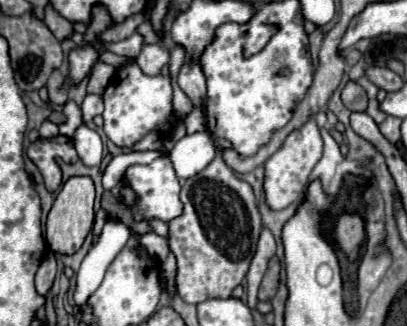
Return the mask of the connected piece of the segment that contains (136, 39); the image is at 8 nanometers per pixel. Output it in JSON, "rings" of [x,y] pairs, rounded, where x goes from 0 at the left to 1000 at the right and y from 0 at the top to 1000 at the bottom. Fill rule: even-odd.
{"rings":[[[329,101],[319,120],[305,120],[295,132],[268,132],[260,138],[263,153],[285,163],[285,169],[300,169],[300,175],[334,175],[344,163],[344,138],[354,132],[354,113],[344,101]]]}

